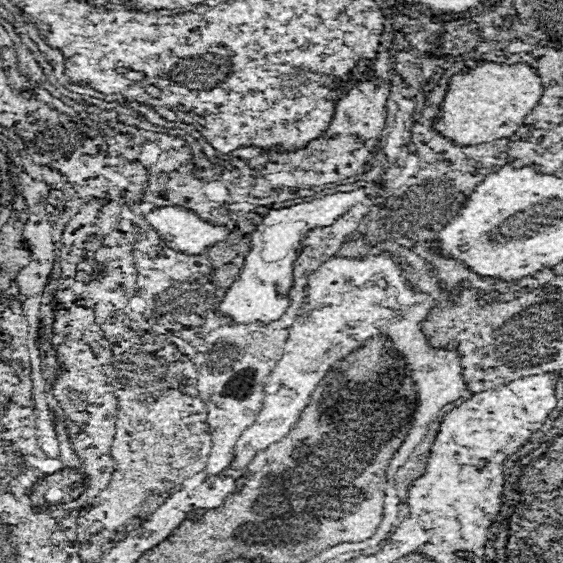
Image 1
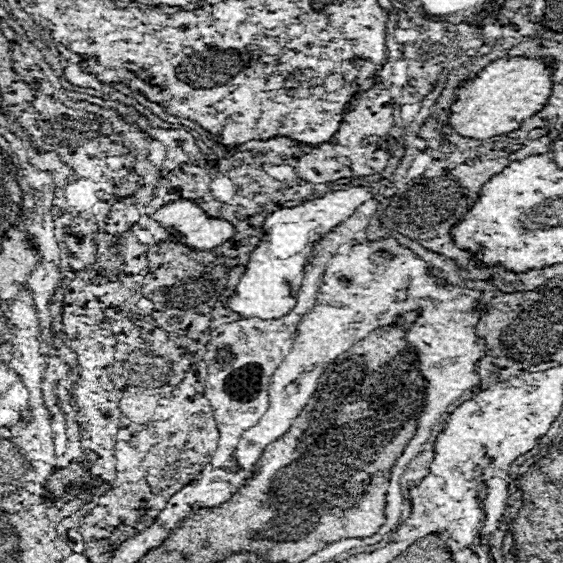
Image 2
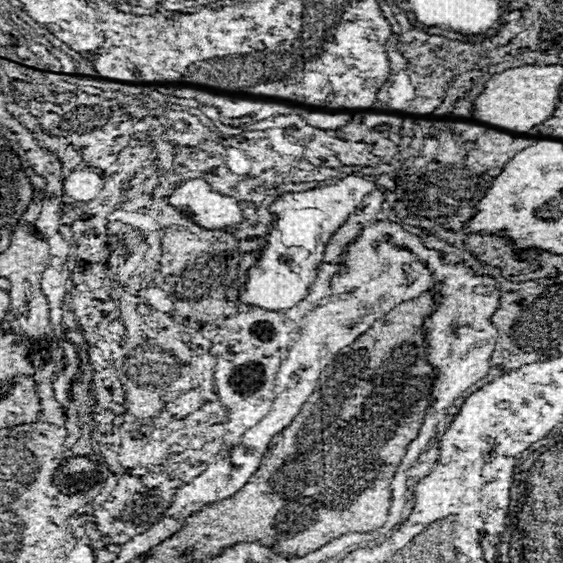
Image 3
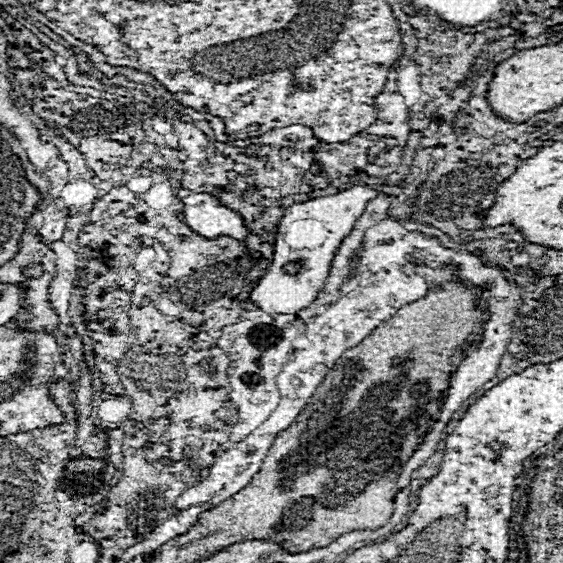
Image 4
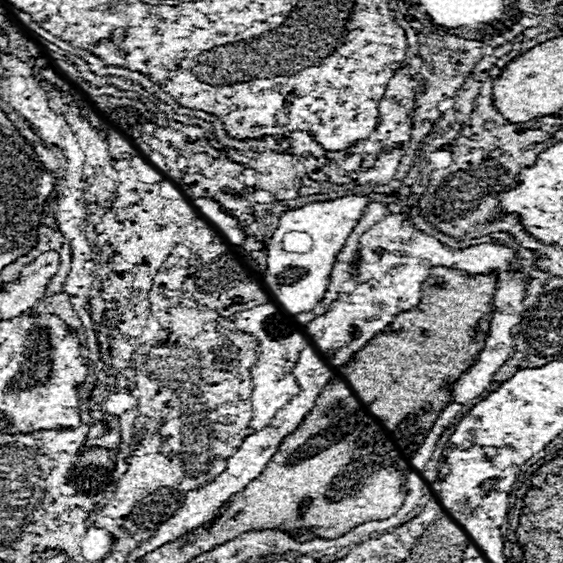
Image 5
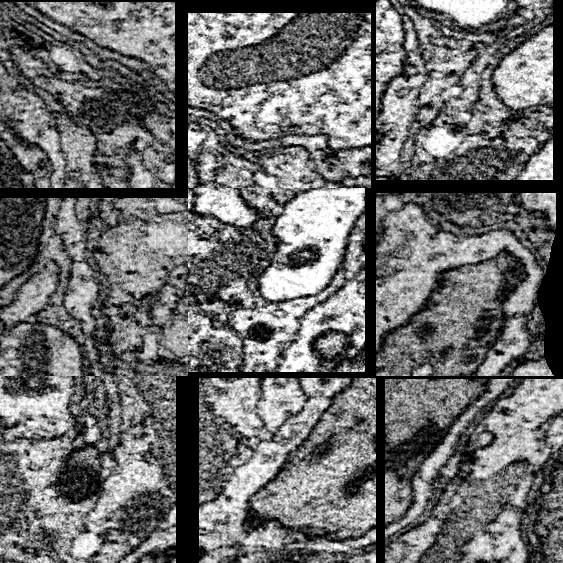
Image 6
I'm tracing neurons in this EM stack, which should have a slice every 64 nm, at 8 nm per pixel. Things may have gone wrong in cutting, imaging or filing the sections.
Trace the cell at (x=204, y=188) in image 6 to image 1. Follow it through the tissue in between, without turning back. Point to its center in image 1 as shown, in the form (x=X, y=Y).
(x=180, y=230)

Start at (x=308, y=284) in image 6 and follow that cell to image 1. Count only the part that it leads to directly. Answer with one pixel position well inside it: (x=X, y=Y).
(x=263, y=293)

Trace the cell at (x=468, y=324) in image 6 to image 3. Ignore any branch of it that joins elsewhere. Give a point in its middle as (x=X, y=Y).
(x=330, y=473)

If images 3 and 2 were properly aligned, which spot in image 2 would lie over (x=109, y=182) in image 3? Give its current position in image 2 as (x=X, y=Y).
(x=107, y=194)

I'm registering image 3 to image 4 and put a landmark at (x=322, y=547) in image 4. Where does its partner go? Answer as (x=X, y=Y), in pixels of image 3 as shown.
(x=322, y=545)

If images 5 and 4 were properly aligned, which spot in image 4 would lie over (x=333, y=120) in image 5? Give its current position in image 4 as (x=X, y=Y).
(x=341, y=113)

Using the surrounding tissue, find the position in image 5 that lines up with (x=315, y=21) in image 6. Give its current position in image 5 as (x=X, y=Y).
(x=313, y=14)

